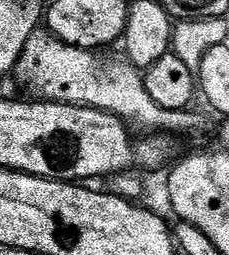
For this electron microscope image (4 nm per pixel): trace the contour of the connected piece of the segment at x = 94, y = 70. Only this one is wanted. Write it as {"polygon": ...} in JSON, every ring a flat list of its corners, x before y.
{"polygon":[[35,31,28,39,28,43,24,43,16,77,19,77,41,100,99,109,116,115,135,130,138,128,158,133,198,133,211,125,213,116,209,112,198,113,196,109,170,111,157,105,152,95,148,95,143,70,131,65,128,60,102,62,98,61,98,57,97,52,72,47,49,31]]}

